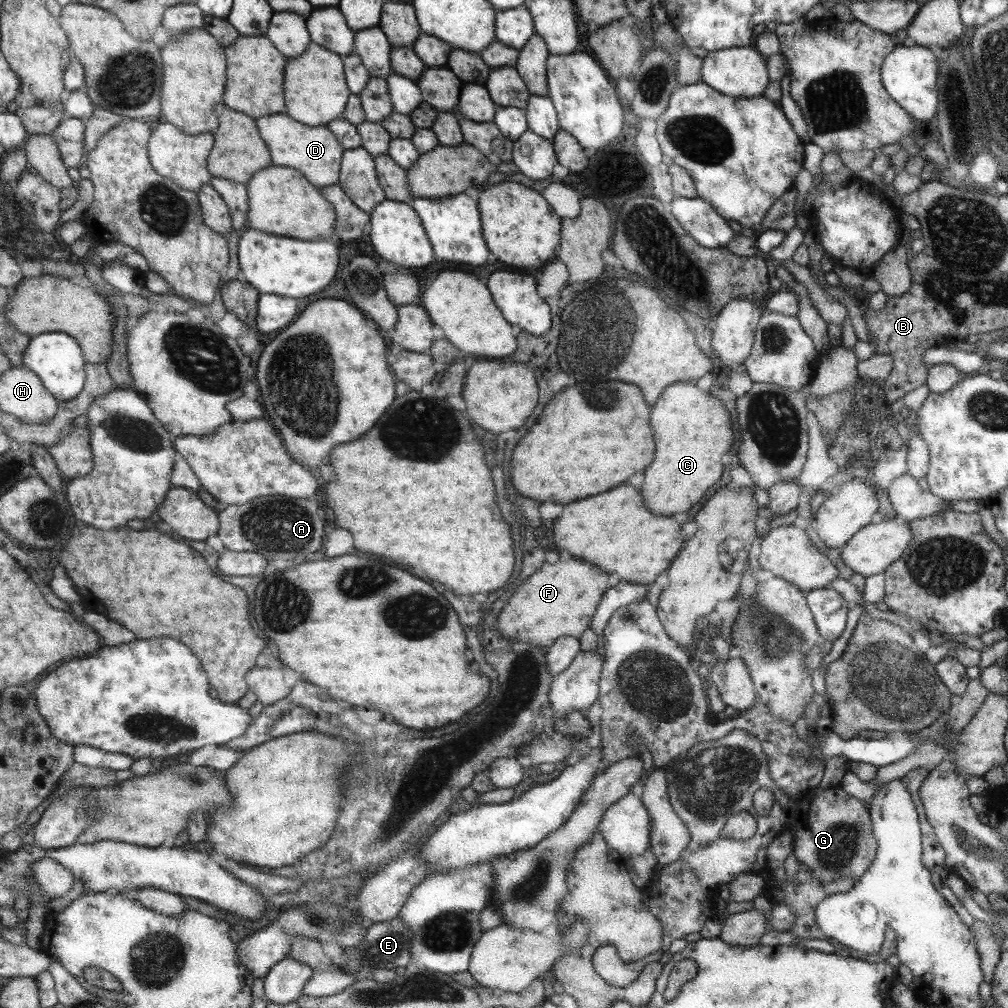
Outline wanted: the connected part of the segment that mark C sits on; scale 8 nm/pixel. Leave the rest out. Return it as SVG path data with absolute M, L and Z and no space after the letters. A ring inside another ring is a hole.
M695 381L677 382L660 394L653 408L653 434L657 458L653 466L643 472L641 495L647 509L653 515L672 517L687 513L709 486L721 476L721 456L733 442L729 415L720 402L708 392L695 387Z

